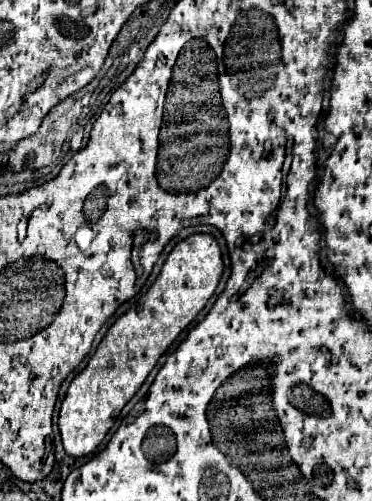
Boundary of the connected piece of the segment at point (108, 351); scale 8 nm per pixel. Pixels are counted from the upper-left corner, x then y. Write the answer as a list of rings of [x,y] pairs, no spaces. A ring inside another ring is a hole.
[[[192,234],[176,244],[160,276],[142,296],[140,310],[128,310],[110,326],[86,368],[70,382],[58,416],[62,446],[68,456],[82,458],[98,448],[124,404],[148,378],[158,358],[212,298],[222,272],[222,252],[212,234]]]

